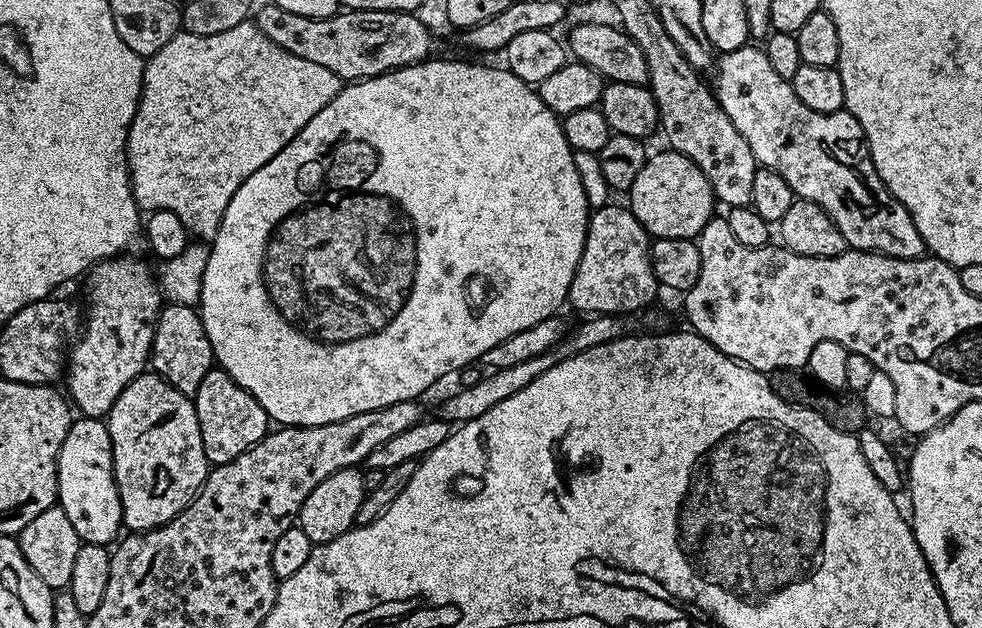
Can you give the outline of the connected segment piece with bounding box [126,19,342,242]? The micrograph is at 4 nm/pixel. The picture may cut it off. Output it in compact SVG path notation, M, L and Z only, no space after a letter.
M251 19L243 20L238 26L231 30L222 30L222 34L190 34L186 31L179 31L162 50L158 50L152 56L147 57L144 65L144 85L140 91L140 105L136 107L136 113L132 119L132 125L128 131L128 178L132 185L132 197L136 200L136 207L145 213L157 212L158 210L170 210L170 214L178 214L182 222L188 228L189 233L197 241L210 242L216 236L216 231L222 226L222 218L226 214L226 206L230 206L230 198L254 174L254 170L262 170L278 150L282 150L326 106L335 96L340 93L342 81L338 74L326 70L326 66L318 66L314 62L306 62L306 58L298 58L298 54L290 54L290 50L282 50L282 46L274 46L262 30Z

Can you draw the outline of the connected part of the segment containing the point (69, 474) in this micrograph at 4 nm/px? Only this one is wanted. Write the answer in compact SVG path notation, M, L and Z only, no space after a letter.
M76 418L73 419L72 424L68 427L68 433L62 442L60 453L56 459L56 495L59 508L66 510L66 518L70 518L78 538L83 543L108 546L121 535L124 523L122 502L120 501L118 486L114 478L110 434L108 433L107 423L103 419Z

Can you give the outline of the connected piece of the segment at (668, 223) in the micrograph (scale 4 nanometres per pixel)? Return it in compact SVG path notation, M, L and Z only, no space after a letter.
M653 151L638 173L638 178L634 178L630 193L631 210L647 230L649 237L687 240L699 237L714 216L714 197L710 182L706 174L702 174L702 170L698 170L698 166L690 162L690 158L680 152L663 151Z

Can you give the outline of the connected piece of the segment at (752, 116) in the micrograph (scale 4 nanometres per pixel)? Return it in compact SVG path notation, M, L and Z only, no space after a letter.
M745 46L733 52L723 53L715 61L715 72L716 100L722 106L722 110L726 110L726 118L730 118L734 126L738 126L738 134L746 138L746 146L750 146L757 165L782 174L782 178L786 178L786 186L790 186L793 197L822 206L822 210L826 210L834 226L838 226L849 249L883 252L885 256L907 260L925 255L922 234L918 234L912 215L906 210L906 206L902 206L902 202L898 202L898 198L894 198L888 192L882 178L878 178L878 170L874 170L874 162L868 153L868 143L864 141L864 131L858 118L851 116L847 110L830 114L810 110L810 106L805 106L799 100L798 94L794 94L792 81L781 78L774 71L770 58L766 58L763 47L760 46Z

